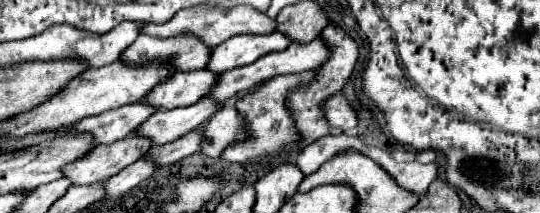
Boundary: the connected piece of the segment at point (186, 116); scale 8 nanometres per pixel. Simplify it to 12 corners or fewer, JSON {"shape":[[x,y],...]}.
{"shape":[[203,97],[157,111],[137,129],[165,145],[207,123],[221,105]]}

